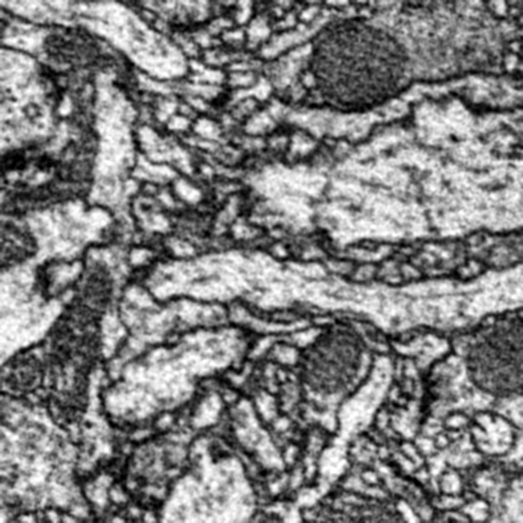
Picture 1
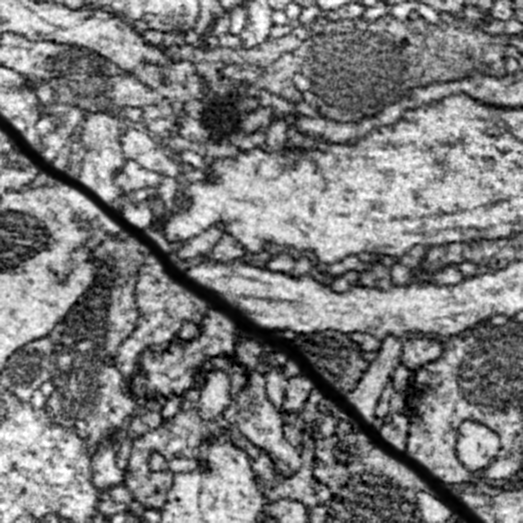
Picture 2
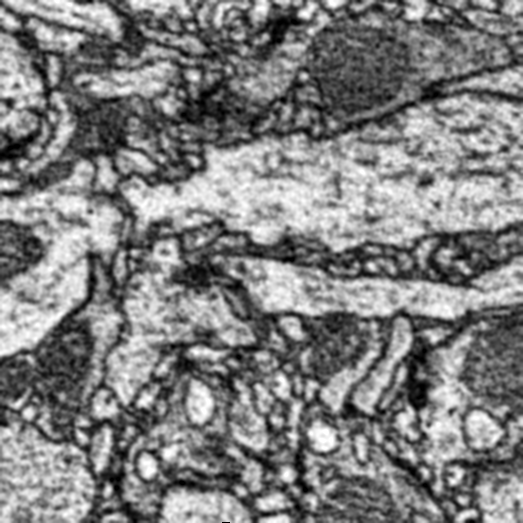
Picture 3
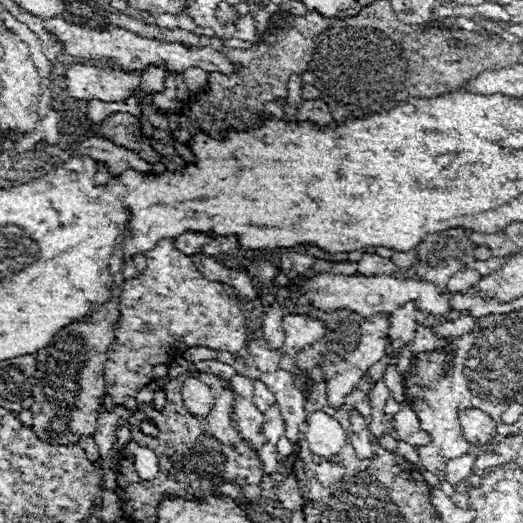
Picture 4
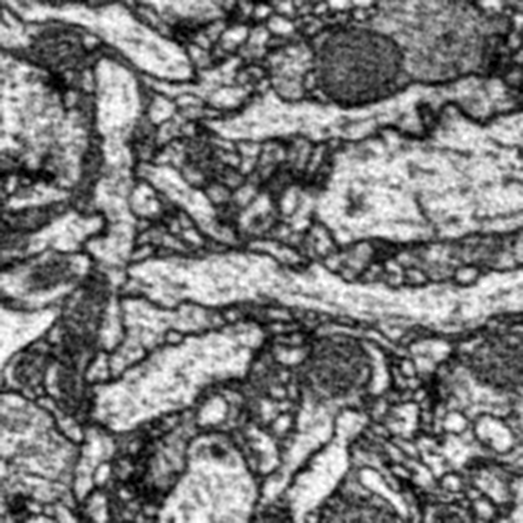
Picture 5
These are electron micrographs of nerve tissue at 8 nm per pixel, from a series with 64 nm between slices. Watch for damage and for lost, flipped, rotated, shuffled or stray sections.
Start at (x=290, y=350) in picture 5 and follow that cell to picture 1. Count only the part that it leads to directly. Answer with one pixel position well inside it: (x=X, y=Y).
(x=285, y=355)

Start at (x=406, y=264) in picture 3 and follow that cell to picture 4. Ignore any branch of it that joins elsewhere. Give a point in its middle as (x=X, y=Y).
(x=402, y=260)

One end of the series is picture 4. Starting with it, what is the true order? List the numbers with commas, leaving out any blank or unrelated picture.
4, 3, 2, 1, 5

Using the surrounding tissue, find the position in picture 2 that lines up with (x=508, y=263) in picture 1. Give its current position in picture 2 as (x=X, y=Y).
(x=504, y=268)

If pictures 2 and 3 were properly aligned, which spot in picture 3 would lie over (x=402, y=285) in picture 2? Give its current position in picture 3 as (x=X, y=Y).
(x=409, y=277)

